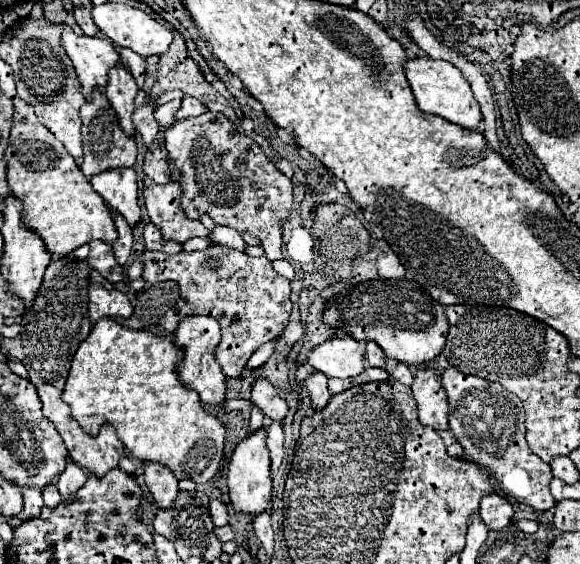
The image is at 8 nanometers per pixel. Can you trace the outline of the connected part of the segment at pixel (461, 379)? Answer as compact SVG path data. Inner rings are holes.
M447 367L441 373L441 385L449 403L449 431L461 443L465 455L483 467L487 465L507 495L537 511L551 509L555 505L549 493L549 481L553 477L551 467L527 447L521 399L503 389L499 383L465 375L455 367Z

